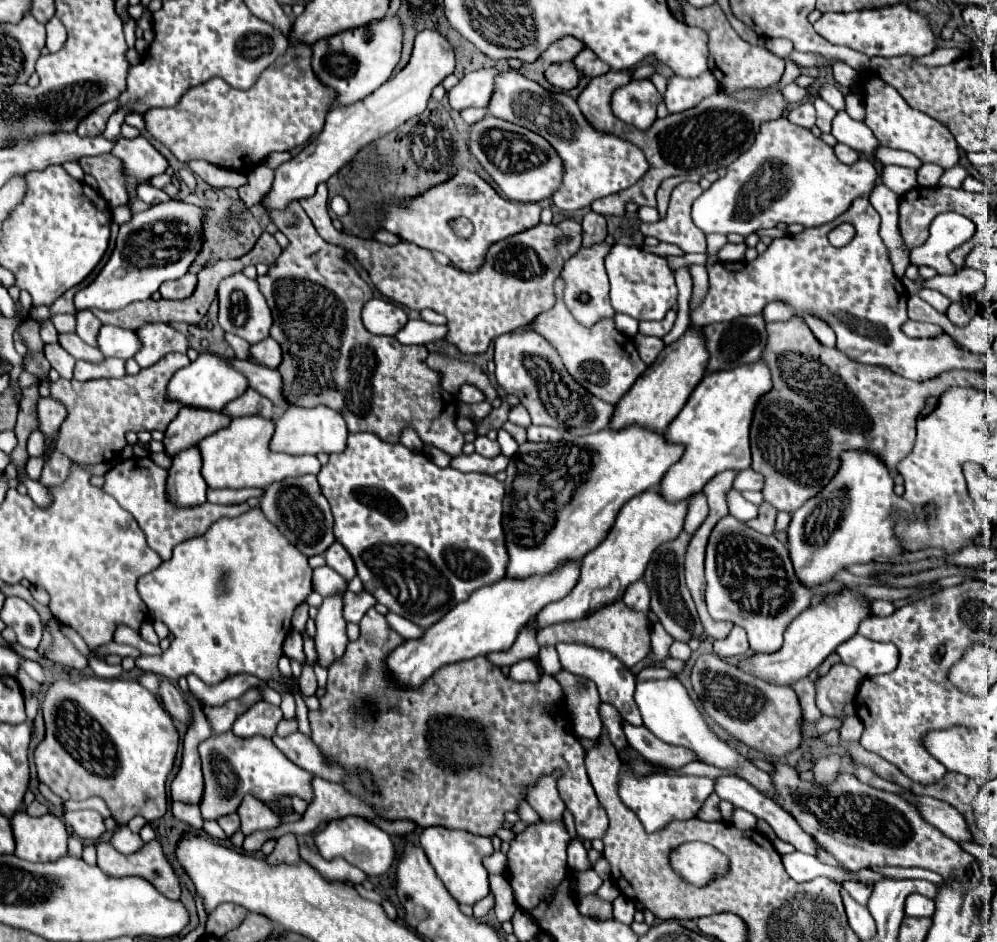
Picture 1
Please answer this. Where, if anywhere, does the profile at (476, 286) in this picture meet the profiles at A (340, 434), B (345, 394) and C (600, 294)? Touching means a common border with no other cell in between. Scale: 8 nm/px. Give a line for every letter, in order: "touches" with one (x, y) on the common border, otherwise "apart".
A: apart
B: touches (323, 237)
C: touches (568, 259)

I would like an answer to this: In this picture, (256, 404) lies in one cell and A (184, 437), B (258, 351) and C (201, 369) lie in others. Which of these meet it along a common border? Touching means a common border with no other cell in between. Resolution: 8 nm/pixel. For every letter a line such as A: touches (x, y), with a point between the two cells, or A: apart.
A: touches (226, 415)
B: apart
C: touches (236, 398)

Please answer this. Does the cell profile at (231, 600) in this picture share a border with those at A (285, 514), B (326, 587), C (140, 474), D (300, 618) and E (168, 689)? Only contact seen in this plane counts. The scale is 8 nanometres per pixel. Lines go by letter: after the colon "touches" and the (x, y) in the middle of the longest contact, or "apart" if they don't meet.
A: touches (281, 533)
B: touches (311, 581)
C: touches (206, 532)
D: touches (295, 609)
E: touches (167, 679)

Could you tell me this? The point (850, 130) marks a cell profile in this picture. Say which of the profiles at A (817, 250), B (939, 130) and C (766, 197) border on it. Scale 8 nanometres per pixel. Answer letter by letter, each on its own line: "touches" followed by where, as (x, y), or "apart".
A: apart
B: touches (872, 132)
C: touches (866, 158)

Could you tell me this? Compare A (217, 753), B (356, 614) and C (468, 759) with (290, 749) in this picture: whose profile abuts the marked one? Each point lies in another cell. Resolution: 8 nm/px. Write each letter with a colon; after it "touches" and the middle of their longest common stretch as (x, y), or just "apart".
A: touches (288, 758)
B: apart
C: touches (325, 759)

